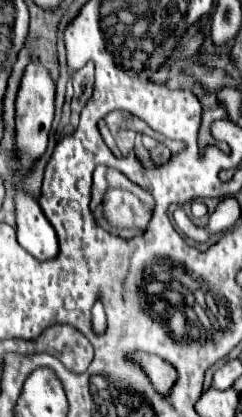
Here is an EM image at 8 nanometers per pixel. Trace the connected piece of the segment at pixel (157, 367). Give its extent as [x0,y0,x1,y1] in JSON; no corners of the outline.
[129,352,177,396]

